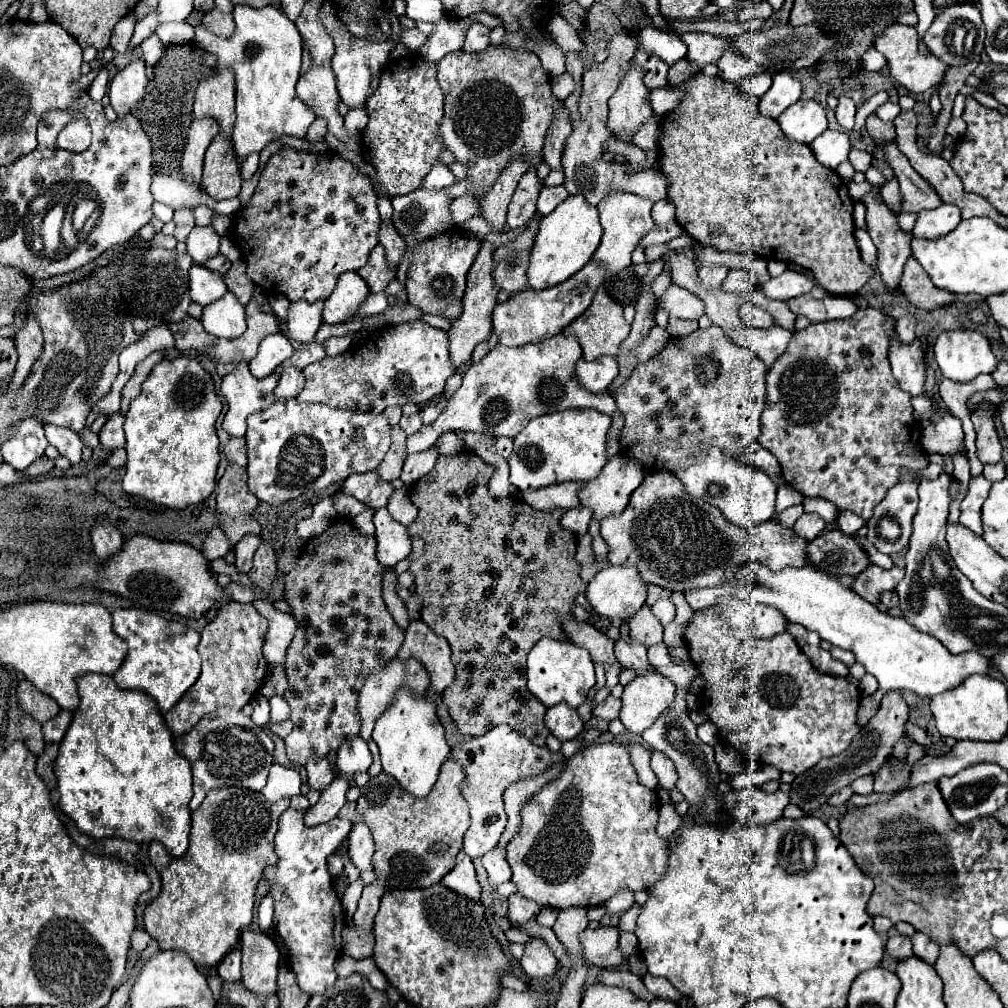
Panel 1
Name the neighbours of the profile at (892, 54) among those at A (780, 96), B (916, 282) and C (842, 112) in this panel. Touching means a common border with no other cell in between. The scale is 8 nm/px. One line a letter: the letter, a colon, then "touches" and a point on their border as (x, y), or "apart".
A: apart
B: apart
C: apart

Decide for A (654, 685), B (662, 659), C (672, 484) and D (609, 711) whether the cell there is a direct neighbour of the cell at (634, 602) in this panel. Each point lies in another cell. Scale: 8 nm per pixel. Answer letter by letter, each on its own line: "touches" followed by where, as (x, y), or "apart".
A: apart
B: apart
C: touches (629, 565)
D: apart

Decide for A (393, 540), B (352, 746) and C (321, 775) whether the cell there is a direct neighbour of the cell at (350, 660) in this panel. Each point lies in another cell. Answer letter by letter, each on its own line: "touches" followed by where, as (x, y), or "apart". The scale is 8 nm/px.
A: touches (375, 554)
B: touches (346, 740)
C: touches (313, 759)

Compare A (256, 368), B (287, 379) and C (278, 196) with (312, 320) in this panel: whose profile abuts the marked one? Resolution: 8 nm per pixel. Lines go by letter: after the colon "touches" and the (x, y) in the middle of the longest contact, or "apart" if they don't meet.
A: touches (286, 335)
B: apart
C: touches (306, 300)

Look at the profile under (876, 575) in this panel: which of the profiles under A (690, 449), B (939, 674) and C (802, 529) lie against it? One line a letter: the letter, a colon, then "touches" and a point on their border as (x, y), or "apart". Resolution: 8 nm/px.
A: apart
B: touches (863, 596)
C: apart

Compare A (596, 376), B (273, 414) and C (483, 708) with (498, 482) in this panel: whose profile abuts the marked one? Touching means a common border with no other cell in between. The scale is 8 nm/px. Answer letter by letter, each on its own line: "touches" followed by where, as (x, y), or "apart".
A: apart
B: apart
C: touches (489, 491)

